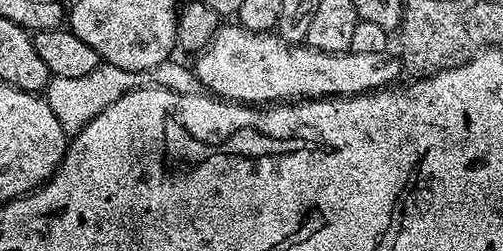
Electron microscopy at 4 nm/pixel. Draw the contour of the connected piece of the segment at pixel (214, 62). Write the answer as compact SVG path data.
M226 22L205 52L196 57L192 70L199 83L217 97L248 106L270 106L275 102L298 102L309 98L360 96L395 83L404 65L393 51L380 54L321 52L309 46L295 46L277 34L253 32L237 22Z

